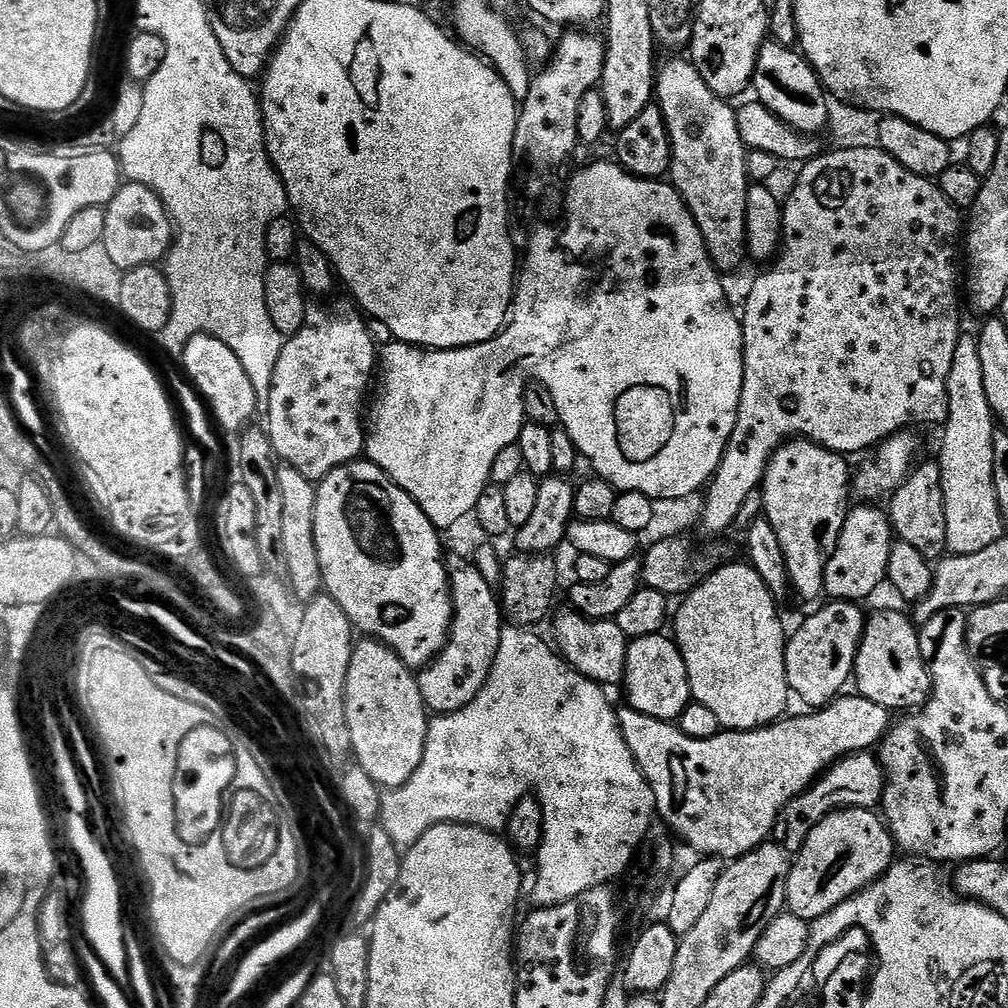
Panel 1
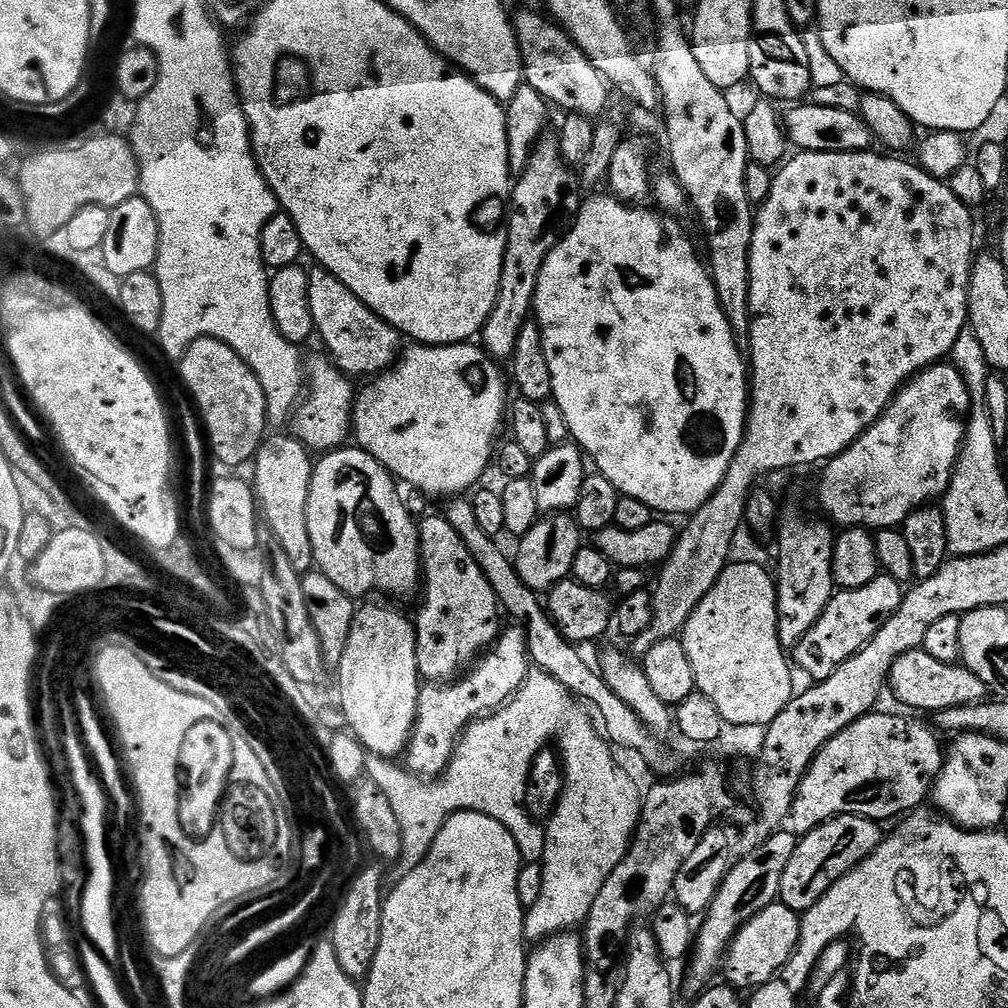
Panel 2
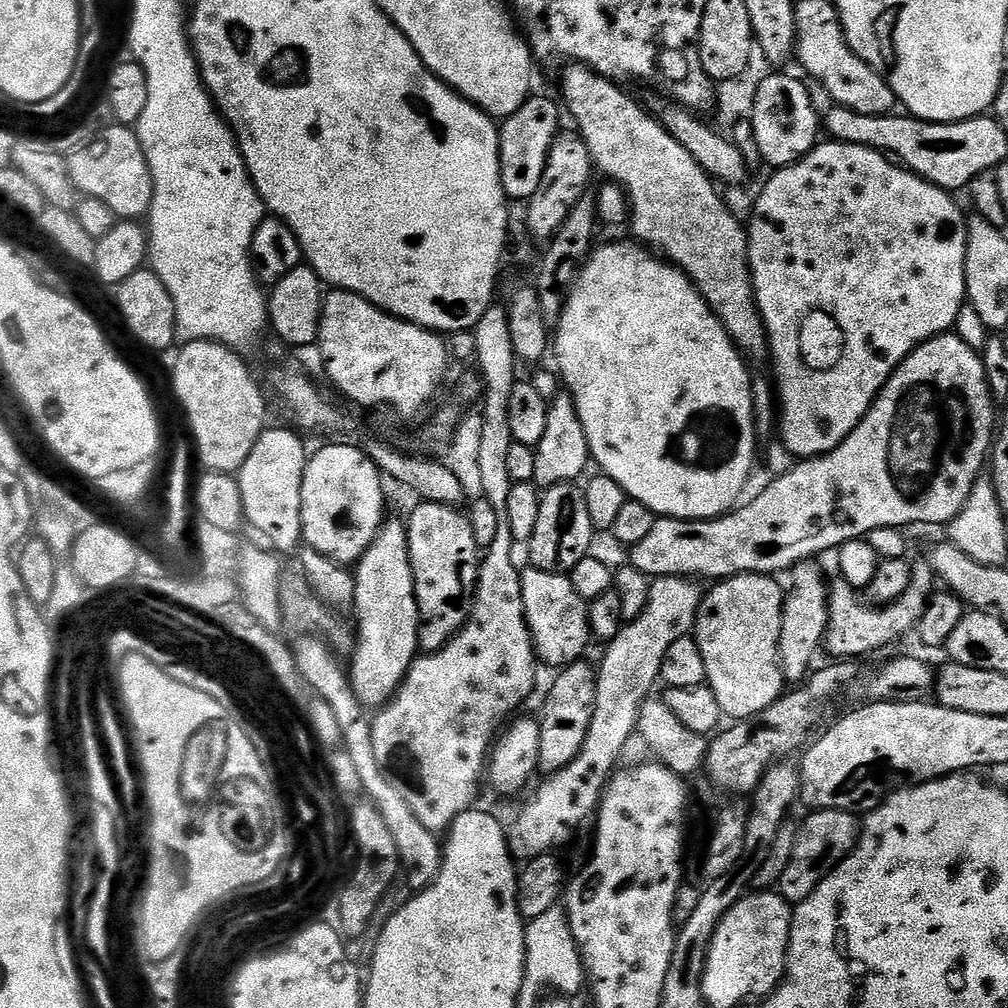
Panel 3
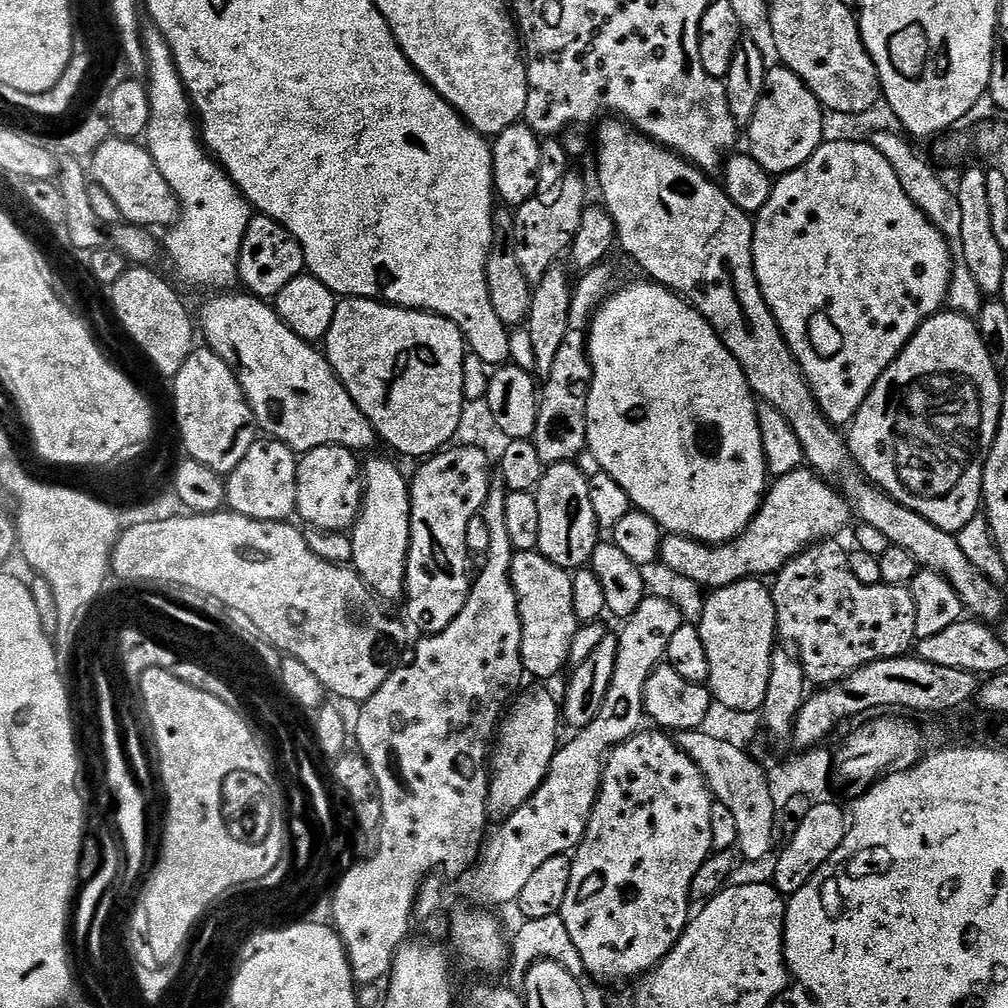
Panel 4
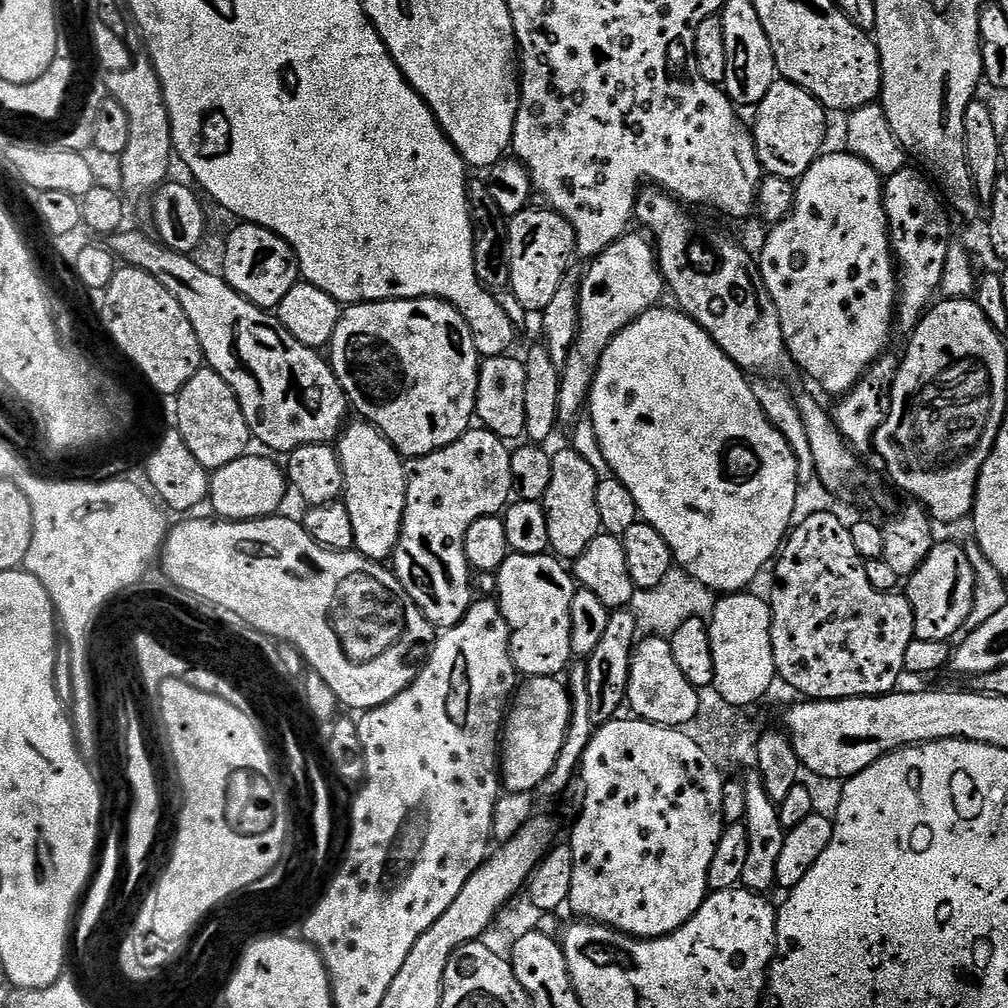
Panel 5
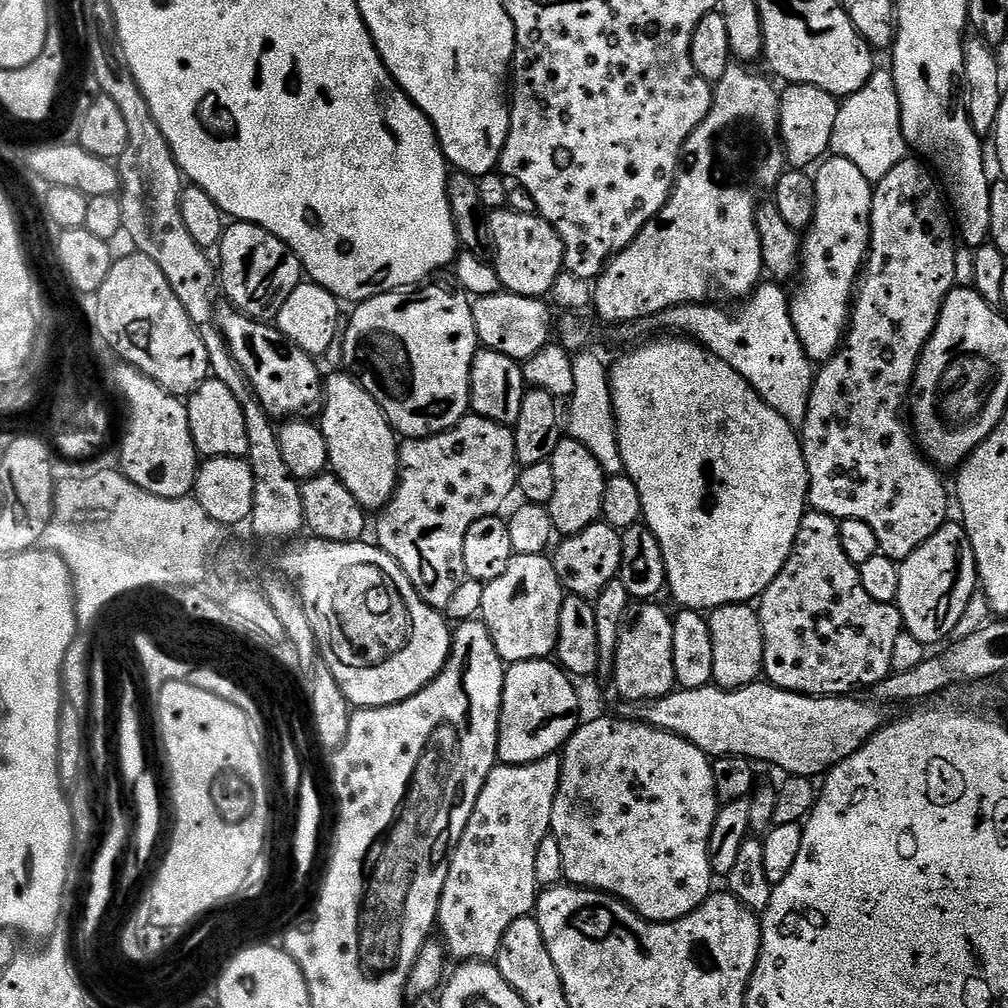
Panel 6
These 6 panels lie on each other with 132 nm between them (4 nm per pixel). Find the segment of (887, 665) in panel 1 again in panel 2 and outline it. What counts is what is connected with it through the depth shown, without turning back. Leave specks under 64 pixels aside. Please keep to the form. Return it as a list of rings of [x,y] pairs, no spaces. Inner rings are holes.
[[[915,648],[898,662],[894,662],[892,673],[888,676],[890,692],[893,692],[908,708],[931,714],[938,710],[950,710],[950,706],[981,703],[989,695],[989,690],[970,669],[963,666],[943,664],[923,648]]]

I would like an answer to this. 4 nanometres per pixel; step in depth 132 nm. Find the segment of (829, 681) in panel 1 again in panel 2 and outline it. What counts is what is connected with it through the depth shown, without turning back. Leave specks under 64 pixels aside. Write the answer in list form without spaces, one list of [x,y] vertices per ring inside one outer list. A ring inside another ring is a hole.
[[[878,574],[869,584],[861,588],[837,591],[826,606],[826,610],[822,610],[818,622],[810,626],[806,638],[802,638],[802,642],[798,642],[798,646],[794,649],[795,667],[797,669],[800,667],[812,682],[830,678],[830,674],[834,674],[834,670],[838,670],[842,662],[858,654],[858,650],[862,650],[862,646],[866,646],[866,642],[874,638],[874,634],[886,622],[886,618],[890,618],[890,614],[898,610],[904,593],[901,581],[883,574]]]

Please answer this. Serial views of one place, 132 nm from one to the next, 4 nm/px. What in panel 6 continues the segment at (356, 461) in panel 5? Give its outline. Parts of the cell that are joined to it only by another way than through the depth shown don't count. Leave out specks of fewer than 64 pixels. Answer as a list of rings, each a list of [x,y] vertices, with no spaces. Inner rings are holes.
[[[339,371],[324,380],[324,399],[321,416],[318,416],[328,447],[330,472],[338,477],[346,490],[350,490],[350,494],[354,494],[361,508],[376,514],[391,502],[396,493],[400,474],[398,436],[382,406],[378,406],[378,402],[374,402],[368,391],[347,371]]]

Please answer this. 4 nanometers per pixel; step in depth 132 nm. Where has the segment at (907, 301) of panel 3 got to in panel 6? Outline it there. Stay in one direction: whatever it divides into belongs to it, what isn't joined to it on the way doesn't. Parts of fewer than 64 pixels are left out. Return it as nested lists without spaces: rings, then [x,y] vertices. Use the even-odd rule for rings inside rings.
[[[835,154],[829,155],[815,169],[814,179],[816,213],[812,225],[802,236],[798,261],[800,288],[791,293],[790,303],[794,330],[798,330],[808,359],[823,362],[840,349],[848,331],[850,307],[864,262],[868,259],[874,184],[854,166],[854,162]]]

